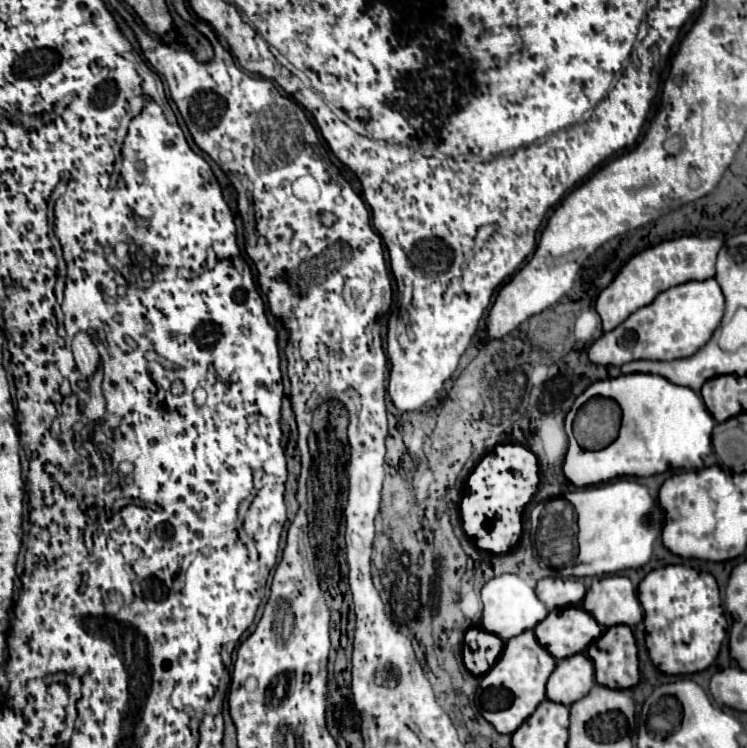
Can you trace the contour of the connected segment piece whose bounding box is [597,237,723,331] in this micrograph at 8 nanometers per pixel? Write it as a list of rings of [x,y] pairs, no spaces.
[[[679,237],[671,241],[663,241],[655,247],[649,247],[637,253],[627,265],[619,271],[613,283],[601,291],[597,299],[597,313],[603,321],[603,331],[611,331],[621,325],[631,313],[649,305],[661,291],[669,287],[689,283],[689,281],[705,281],[715,277],[715,259],[723,241],[717,237]]]

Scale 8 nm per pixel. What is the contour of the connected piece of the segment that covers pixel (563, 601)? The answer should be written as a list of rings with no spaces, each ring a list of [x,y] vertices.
[[[545,577],[537,583],[535,591],[547,609],[577,605],[585,597],[585,585],[579,579],[565,577]]]

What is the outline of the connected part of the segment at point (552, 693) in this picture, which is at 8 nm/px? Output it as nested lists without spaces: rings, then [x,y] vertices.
[[[577,653],[569,659],[559,659],[555,671],[547,681],[547,699],[571,705],[581,695],[587,695],[595,685],[593,661],[585,653]]]

